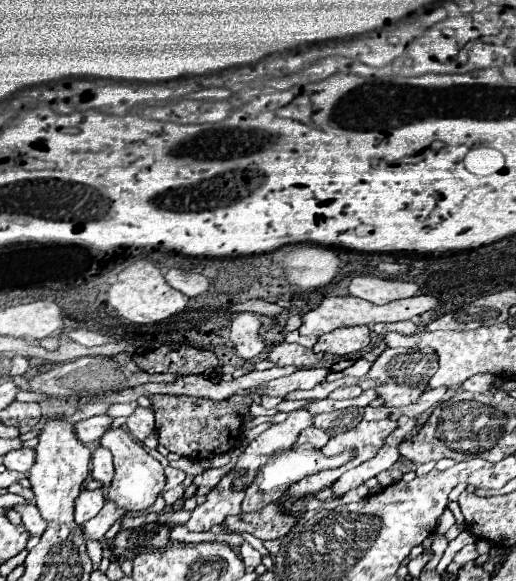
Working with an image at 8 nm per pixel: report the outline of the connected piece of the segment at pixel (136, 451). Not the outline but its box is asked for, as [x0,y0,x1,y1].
[100,429,166,511]

